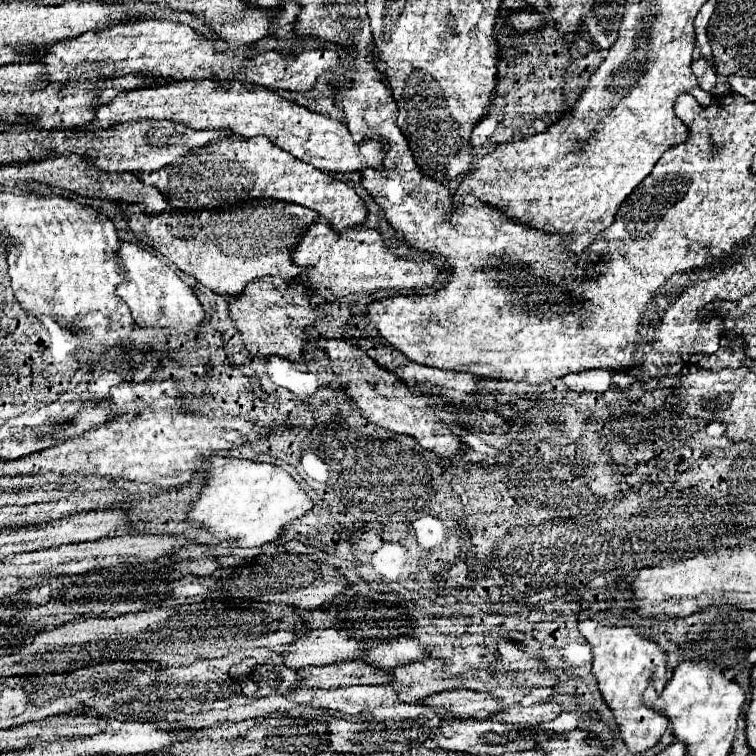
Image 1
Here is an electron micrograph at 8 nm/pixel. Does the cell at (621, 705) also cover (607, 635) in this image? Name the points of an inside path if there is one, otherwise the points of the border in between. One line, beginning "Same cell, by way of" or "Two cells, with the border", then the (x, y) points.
Same cell, by way of (602, 645)

